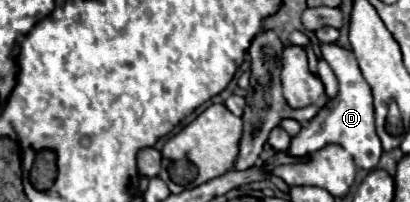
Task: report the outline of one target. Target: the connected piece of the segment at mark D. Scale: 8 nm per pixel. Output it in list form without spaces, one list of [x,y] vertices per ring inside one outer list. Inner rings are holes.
[[[322,44],[322,56],[328,62],[328,66],[334,70],[338,84],[340,84],[340,92],[336,98],[332,98],[324,104],[324,108],[310,122],[310,126],[300,130],[292,138],[286,154],[288,156],[306,156],[310,152],[320,150],[326,144],[338,142],[346,152],[352,154],[358,168],[372,170],[380,160],[382,146],[380,146],[380,138],[378,138],[376,128],[374,128],[374,106],[372,106],[370,86],[366,84],[360,68],[358,68],[356,56],[350,50],[336,46],[336,44]]]

